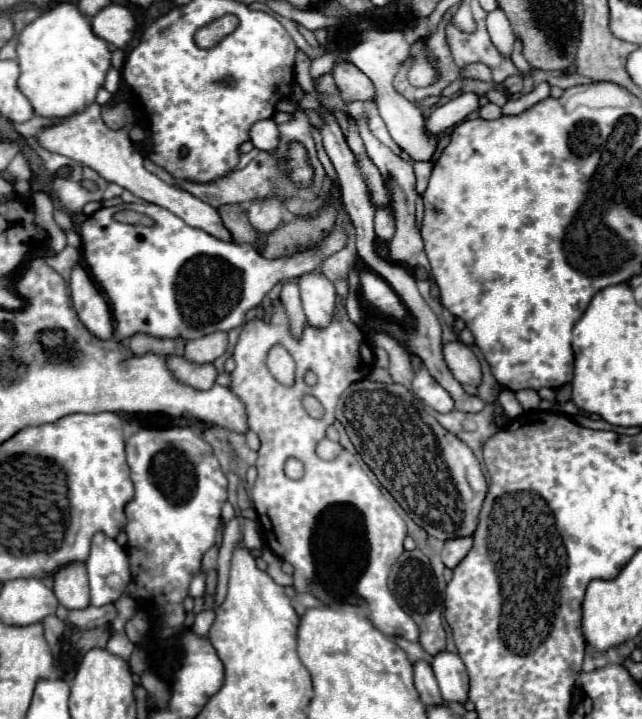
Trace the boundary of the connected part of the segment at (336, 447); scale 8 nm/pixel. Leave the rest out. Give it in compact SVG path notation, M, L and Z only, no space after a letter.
M322 439L316 447L316 453L322 459L336 459L342 453L342 445L336 441L330 441L330 439Z

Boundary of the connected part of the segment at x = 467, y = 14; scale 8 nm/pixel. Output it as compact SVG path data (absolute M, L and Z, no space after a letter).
M462 1L462 3L460 3L458 13L452 17L452 23L454 23L458 29L462 29L462 31L468 31L468 33L474 31L476 21L474 21L474 17L472 17L470 3L468 3L468 1Z

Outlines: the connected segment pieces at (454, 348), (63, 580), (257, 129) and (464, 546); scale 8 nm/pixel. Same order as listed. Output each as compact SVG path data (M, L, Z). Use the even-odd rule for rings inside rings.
M460 341L444 343L442 355L444 355L444 361L446 361L450 373L454 375L454 379L458 379L462 385L480 383L480 379L482 379L480 363L478 363L476 355L464 343L460 343Z
M82 561L68 563L54 573L54 593L66 609L86 609L90 603L86 565Z
M274 119L256 122L250 129L250 141L256 149L264 153L276 153L280 143L280 131L278 123Z
M466 537L466 539L450 539L444 543L444 549L442 549L442 561L448 569L454 569L454 565L458 565L466 553L472 549L472 537Z

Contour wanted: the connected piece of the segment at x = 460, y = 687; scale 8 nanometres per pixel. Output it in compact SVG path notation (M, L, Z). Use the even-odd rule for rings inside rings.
M442 651L442 653L434 655L432 669L438 679L442 699L446 703L450 703L450 701L464 703L466 695L468 695L468 673L466 673L462 659L456 653Z

